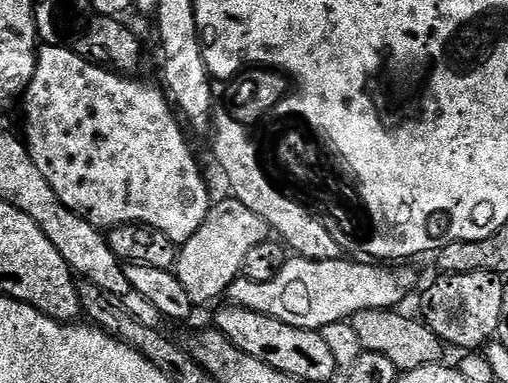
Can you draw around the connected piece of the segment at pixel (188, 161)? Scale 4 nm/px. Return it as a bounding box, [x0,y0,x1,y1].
[23,44,211,246]

